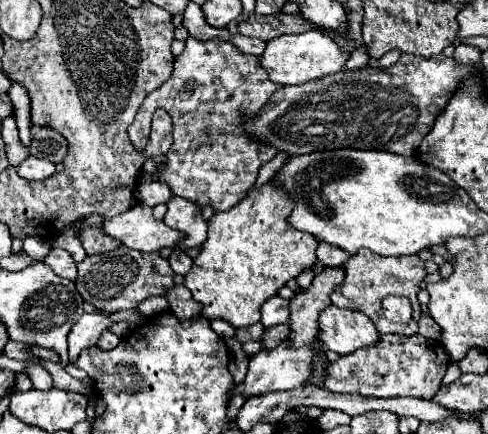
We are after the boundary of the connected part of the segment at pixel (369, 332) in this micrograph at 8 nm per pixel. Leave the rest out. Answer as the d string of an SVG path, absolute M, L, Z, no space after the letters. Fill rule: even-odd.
M328 305L318 317L318 339L328 351L348 355L360 347L378 343L380 335L374 323L360 311Z

